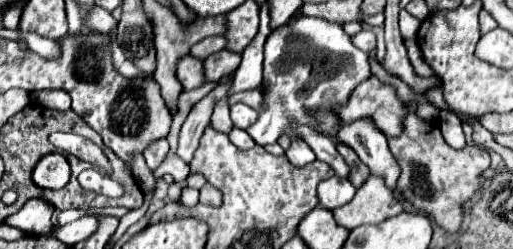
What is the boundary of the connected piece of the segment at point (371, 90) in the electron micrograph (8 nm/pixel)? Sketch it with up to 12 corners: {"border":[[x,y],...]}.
{"border":[[375,75],[347,105],[337,105],[343,125],[371,115],[377,127],[401,133],[405,105]]}

